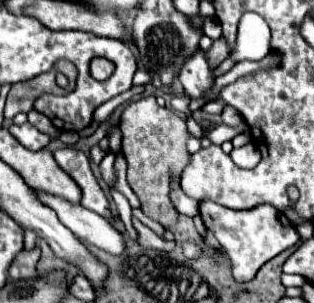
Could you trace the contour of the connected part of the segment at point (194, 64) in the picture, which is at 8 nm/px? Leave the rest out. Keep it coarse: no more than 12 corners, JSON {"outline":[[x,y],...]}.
{"outline":[[198,49],[178,71],[190,97],[206,93],[214,81],[204,51]]}

